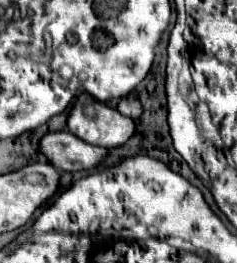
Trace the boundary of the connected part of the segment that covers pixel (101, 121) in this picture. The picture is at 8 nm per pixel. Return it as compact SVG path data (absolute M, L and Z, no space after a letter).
M81 94L75 100L67 124L69 132L93 146L103 148L121 146L135 134L135 122L131 118L87 94Z

